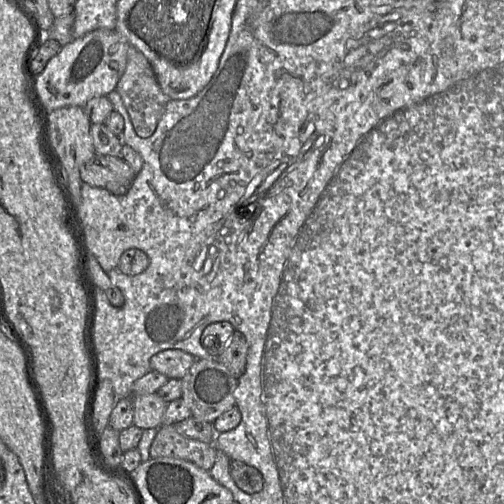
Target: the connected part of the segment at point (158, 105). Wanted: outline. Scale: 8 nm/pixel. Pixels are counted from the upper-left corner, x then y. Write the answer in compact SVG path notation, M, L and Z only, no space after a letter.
M130 45L128 49L126 68L116 86L116 91L123 100L136 134L142 138L150 137L171 99L162 91L147 58L134 46Z

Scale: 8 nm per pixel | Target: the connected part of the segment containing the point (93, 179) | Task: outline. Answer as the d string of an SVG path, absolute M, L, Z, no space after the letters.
M99 154L81 167L80 174L83 182L100 188L111 182L131 185L137 175L122 157Z

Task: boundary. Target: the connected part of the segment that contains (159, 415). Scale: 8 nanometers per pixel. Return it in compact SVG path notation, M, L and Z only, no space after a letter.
M156 393L132 397L134 410L133 424L142 430L159 428L162 425L167 402Z

